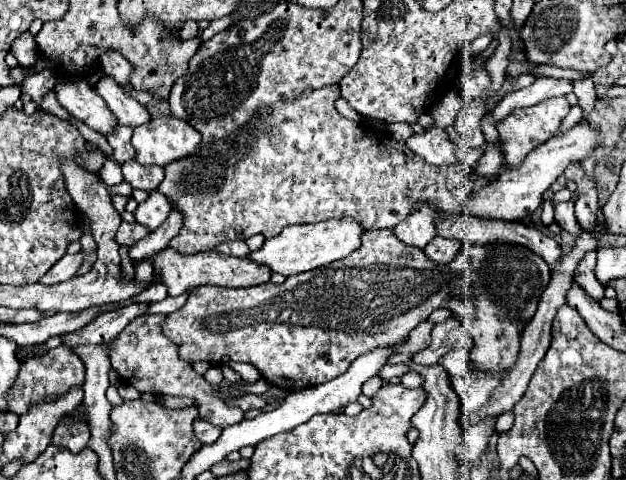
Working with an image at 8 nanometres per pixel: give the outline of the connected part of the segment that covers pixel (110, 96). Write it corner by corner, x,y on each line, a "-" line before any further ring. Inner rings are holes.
103,76
95,90
101,94
101,98
107,102
109,110
117,116
119,124
127,124
127,126
141,126
145,122
151,120
149,112
145,106
141,106
135,98
131,98
117,82
113,76

